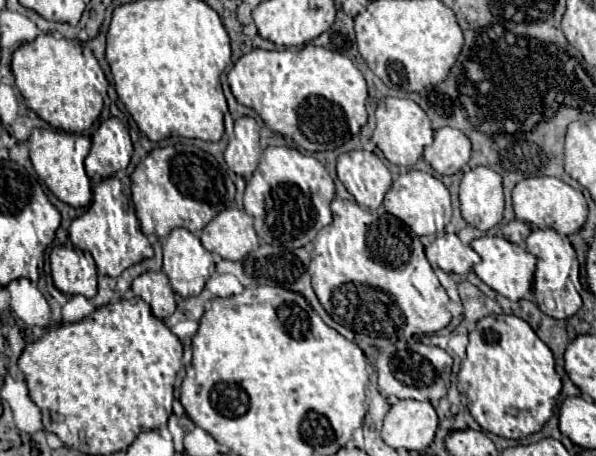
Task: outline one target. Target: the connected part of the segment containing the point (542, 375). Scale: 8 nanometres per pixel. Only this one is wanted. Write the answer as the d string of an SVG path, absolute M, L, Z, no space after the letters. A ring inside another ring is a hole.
M487 315L469 333L467 357L459 371L459 389L467 397L471 417L483 431L521 439L541 431L553 415L561 379L555 373L551 349L515 315Z

